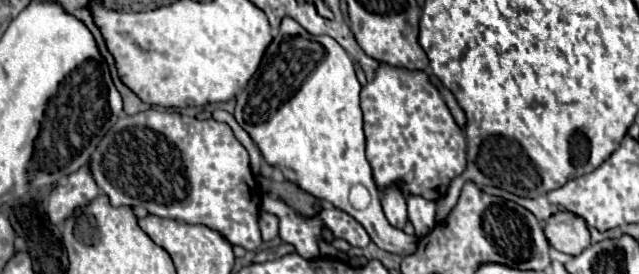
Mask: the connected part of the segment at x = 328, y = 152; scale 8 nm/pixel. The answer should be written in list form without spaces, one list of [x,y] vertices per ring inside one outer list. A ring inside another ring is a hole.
[[[283,17],[277,33],[273,35],[271,45],[267,47],[259,69],[249,79],[247,87],[237,91],[235,119],[251,135],[251,139],[261,149],[269,165],[283,171],[291,181],[297,181],[301,189],[315,195],[317,199],[333,203],[337,209],[349,213],[363,229],[369,233],[371,241],[389,253],[407,255],[415,251],[415,237],[405,235],[401,229],[395,229],[383,215],[379,189],[373,179],[373,169],[365,157],[365,135],[363,135],[363,113],[359,107],[361,85],[355,77],[353,61],[347,51],[329,35],[311,35],[295,19]],[[353,185],[365,185],[371,193],[371,203],[367,209],[357,211],[349,203],[349,189]]]

